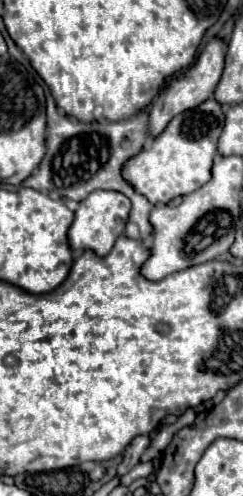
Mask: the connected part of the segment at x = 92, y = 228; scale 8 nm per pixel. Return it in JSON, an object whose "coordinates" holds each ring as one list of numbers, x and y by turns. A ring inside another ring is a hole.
{"coordinates":[[92,191,84,201,80,201,78,211,74,213,74,223,68,231,68,245,72,251,90,249,98,257,106,257,116,243,116,239,124,233,130,213,130,199,116,191]]}

